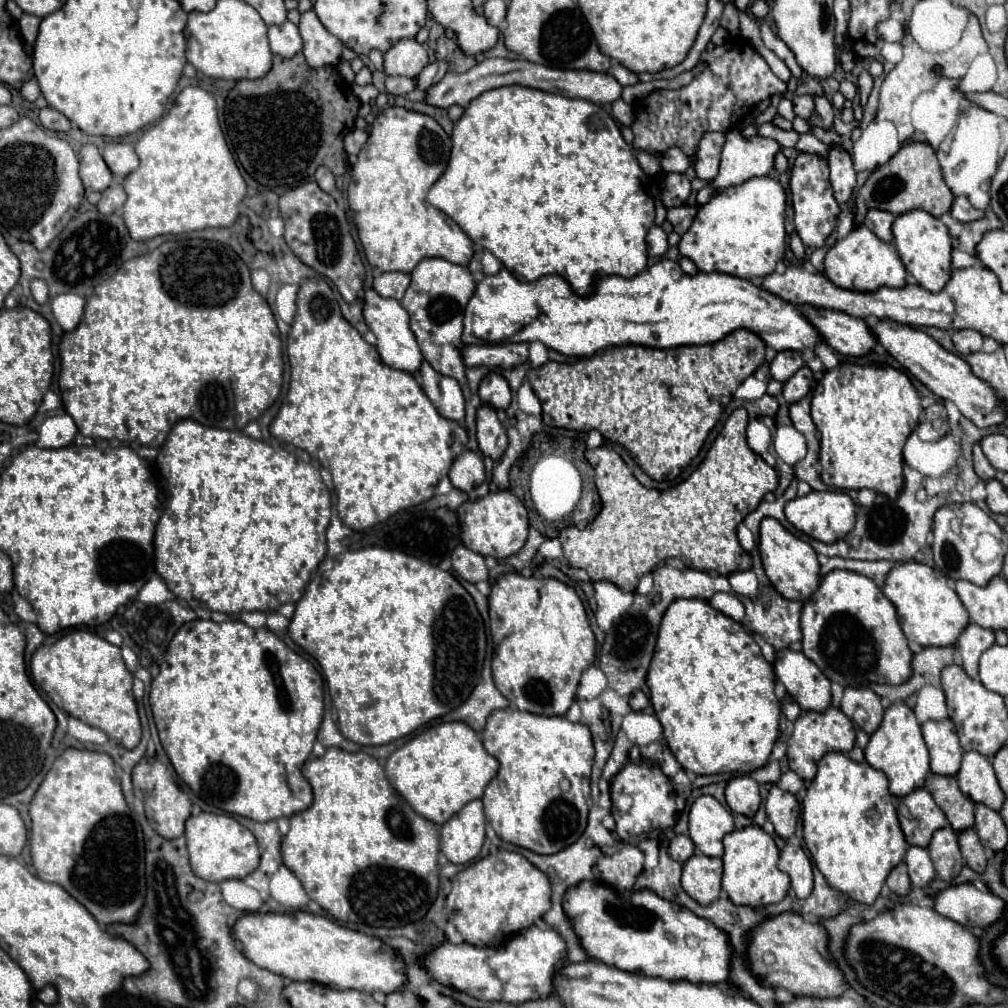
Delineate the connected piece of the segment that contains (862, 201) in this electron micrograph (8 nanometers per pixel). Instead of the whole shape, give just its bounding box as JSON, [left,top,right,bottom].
[854,142,954,224]

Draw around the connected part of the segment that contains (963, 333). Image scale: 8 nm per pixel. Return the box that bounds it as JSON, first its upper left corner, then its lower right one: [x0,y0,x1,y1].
[952,330,984,356]

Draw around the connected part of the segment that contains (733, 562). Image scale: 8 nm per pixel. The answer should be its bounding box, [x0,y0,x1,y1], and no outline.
[558,408,778,592]

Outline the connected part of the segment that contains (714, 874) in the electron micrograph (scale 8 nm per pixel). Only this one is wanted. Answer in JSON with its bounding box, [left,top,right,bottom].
[682,854,722,906]

